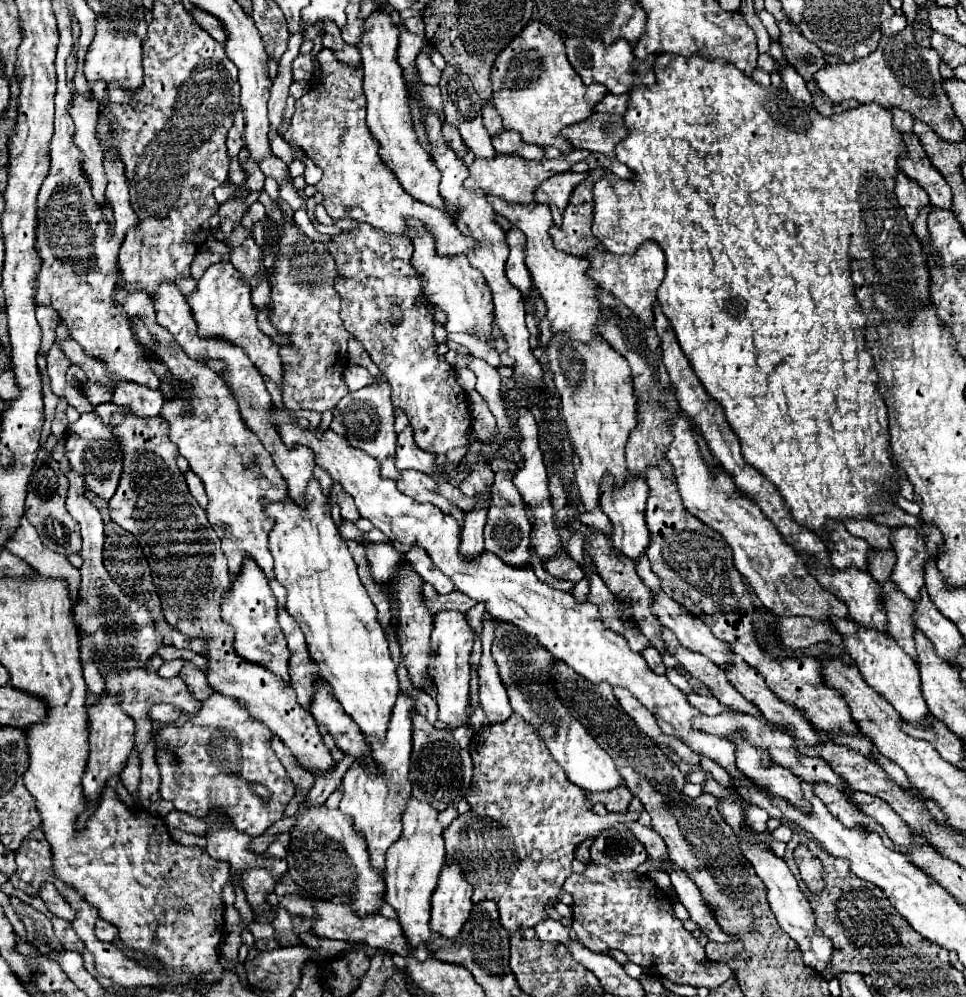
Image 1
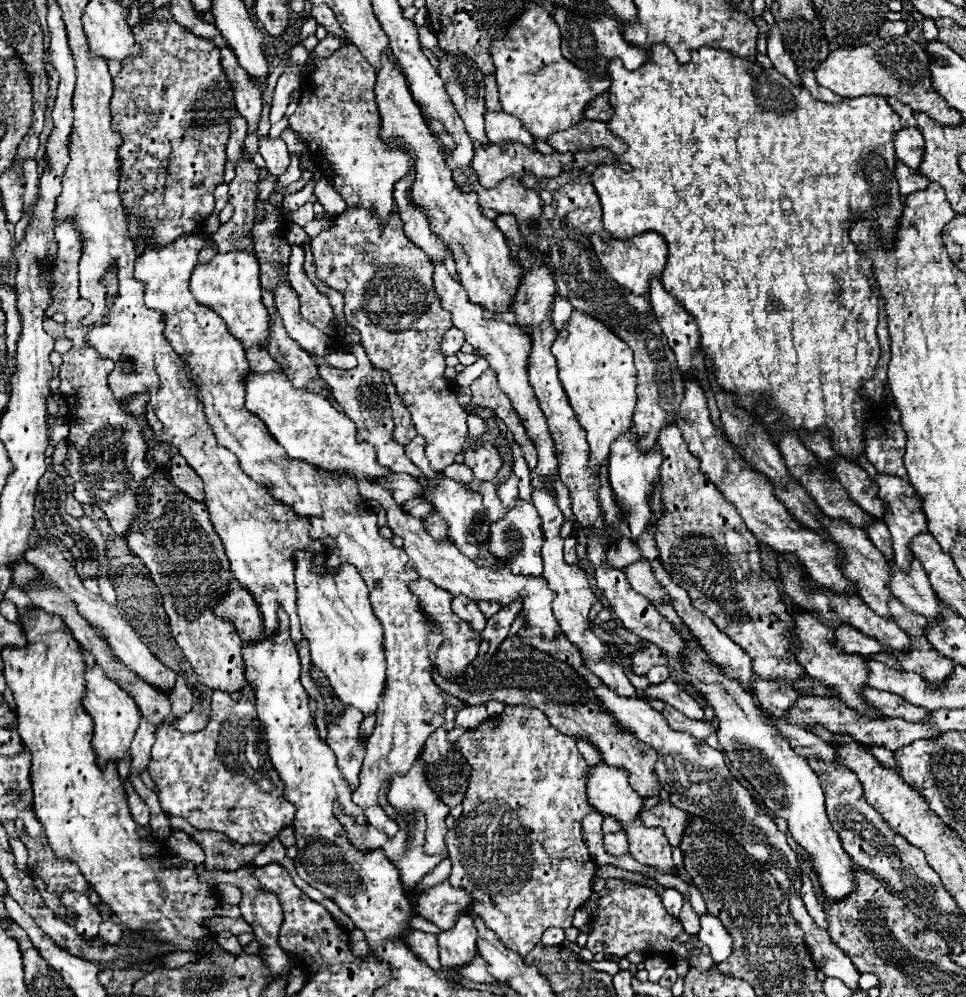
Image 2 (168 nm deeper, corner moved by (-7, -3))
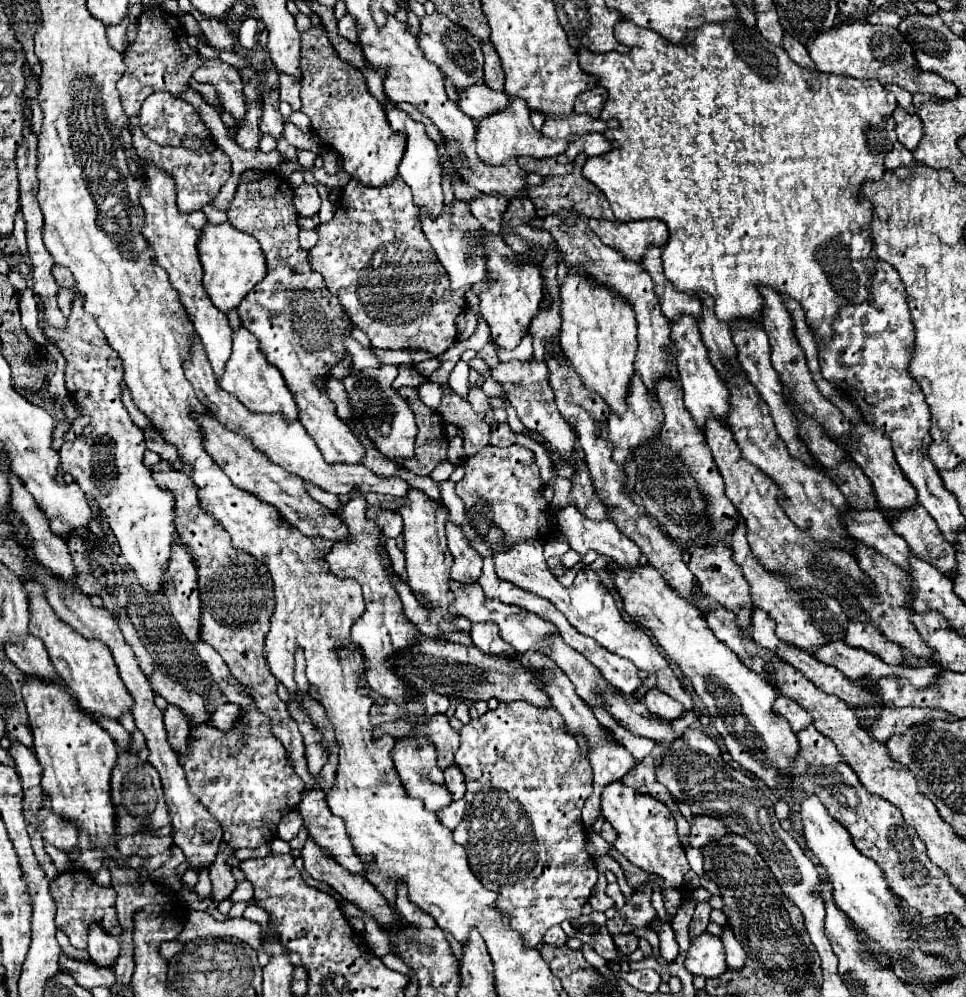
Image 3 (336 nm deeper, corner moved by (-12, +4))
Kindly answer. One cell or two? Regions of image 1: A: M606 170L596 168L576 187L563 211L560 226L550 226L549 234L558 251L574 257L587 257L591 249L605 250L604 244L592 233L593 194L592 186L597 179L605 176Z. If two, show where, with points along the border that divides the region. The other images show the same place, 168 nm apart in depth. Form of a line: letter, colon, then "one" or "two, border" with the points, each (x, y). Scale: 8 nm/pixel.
A: one

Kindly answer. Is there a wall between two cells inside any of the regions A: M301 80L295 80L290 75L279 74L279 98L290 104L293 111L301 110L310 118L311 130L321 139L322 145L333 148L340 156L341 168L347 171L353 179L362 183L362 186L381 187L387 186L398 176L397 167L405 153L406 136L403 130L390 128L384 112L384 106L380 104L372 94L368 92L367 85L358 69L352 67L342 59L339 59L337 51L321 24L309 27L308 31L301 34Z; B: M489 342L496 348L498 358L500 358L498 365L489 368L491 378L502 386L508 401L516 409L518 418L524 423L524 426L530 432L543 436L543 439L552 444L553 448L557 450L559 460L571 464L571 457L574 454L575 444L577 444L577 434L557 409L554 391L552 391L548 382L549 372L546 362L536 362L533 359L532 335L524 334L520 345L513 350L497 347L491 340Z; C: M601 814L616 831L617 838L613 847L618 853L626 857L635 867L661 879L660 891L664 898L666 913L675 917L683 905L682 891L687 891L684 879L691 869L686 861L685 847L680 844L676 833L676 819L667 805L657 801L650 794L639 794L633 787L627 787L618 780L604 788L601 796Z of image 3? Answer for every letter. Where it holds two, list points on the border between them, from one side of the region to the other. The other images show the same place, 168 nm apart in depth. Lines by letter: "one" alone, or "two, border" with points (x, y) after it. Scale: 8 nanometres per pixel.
A: two, border (300, 81), (298, 94), (301, 109)
B: two, border (532, 359), (529, 361), (500, 362)
C: one

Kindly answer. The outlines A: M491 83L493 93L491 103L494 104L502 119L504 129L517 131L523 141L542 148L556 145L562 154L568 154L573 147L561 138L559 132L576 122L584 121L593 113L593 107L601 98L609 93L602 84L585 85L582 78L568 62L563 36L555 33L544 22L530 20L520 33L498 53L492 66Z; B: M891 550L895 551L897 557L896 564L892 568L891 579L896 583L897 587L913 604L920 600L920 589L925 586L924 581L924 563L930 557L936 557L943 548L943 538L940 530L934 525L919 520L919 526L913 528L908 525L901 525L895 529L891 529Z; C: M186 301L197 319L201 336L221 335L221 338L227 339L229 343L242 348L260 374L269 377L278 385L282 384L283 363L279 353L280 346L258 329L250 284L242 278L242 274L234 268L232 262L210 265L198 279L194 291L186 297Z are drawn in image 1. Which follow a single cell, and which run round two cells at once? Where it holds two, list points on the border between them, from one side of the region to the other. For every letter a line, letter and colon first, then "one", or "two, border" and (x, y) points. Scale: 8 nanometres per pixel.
A: one
B: one
C: one

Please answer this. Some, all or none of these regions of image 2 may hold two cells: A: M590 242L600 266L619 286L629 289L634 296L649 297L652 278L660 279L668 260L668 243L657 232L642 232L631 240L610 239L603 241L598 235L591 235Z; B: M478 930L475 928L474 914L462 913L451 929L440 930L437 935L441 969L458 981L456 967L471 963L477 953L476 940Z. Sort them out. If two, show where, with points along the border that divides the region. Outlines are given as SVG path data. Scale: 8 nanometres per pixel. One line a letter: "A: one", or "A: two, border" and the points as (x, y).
A: one
B: one

